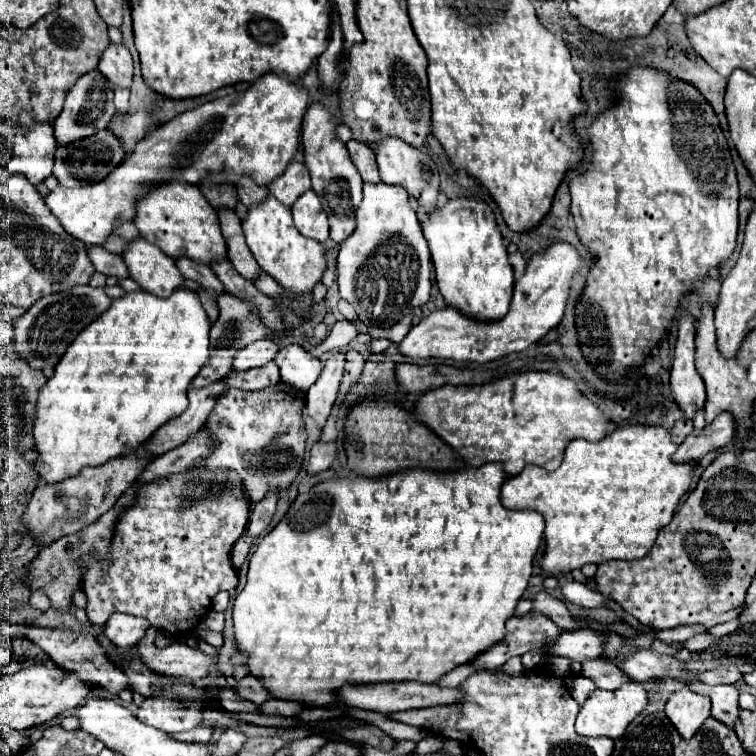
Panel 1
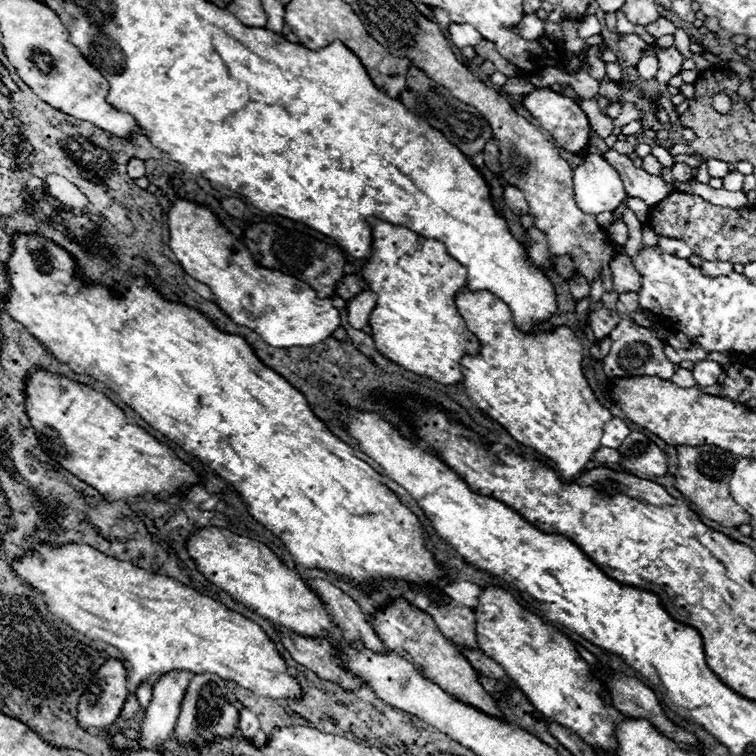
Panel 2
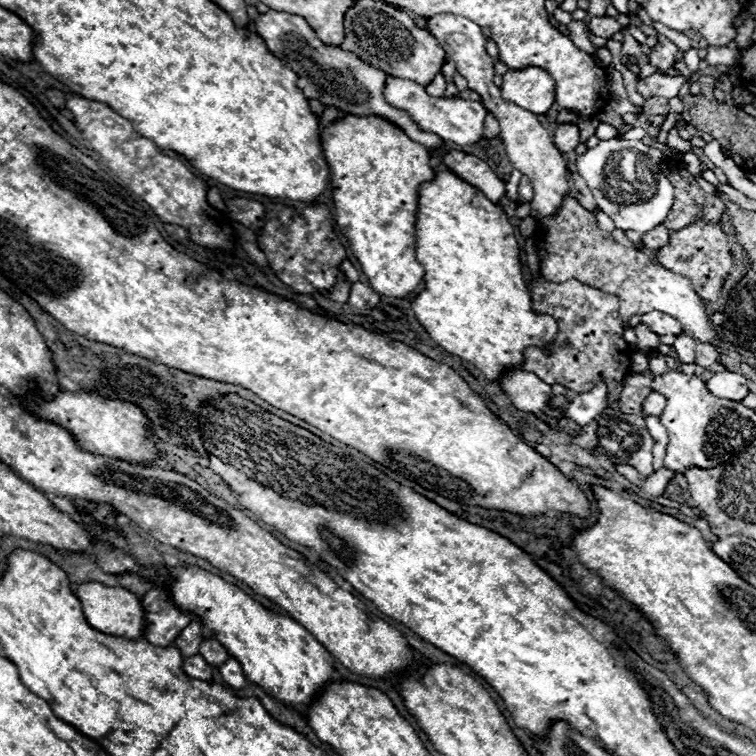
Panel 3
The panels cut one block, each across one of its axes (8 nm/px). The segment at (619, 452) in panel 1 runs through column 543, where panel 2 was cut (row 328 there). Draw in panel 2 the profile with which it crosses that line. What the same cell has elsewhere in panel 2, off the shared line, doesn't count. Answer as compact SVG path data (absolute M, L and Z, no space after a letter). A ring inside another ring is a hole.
M462 290L456 298L456 308L464 316L468 330L476 334L482 346L478 356L464 356L460 362L464 374L462 384L466 388L466 394L470 396L470 402L490 420L506 428L506 432L516 442L534 448L536 452L554 460L558 474L566 480L572 480L584 470L584 466L592 460L594 452L602 446L600 438L604 426L612 420L610 410L596 400L592 388L582 374L582 344L578 342L574 332L566 326L560 326L552 332L524 334L514 326L510 308L490 292Z

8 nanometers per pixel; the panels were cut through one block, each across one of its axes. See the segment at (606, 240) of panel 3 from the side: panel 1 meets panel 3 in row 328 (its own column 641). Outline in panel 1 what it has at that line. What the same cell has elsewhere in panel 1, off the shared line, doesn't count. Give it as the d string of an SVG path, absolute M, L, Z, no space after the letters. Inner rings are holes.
M628 682L620 690L614 690L614 692L596 690L580 708L580 714L576 718L576 732L580 736L588 736L588 738L608 736L608 738L616 740L616 738L620 738L620 734L626 732L628 724L646 708L646 702L648 702L648 692L644 690L644 686L640 682Z

